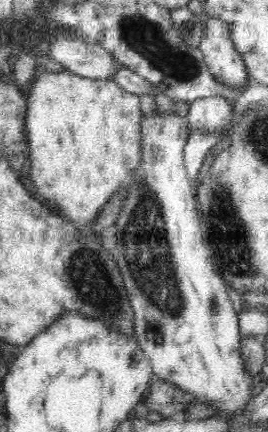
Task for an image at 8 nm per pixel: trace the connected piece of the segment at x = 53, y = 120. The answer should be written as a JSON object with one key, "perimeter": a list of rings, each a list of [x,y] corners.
{"perimeter":[[[65,70],[62,72],[45,71],[35,79],[32,87],[25,91],[27,108],[25,113],[25,144],[29,147],[29,160],[31,160],[31,180],[35,184],[34,189],[39,192],[39,196],[52,204],[59,213],[65,215],[68,220],[78,227],[87,227],[95,222],[95,217],[99,210],[107,204],[109,198],[118,192],[125,182],[131,178],[131,174],[139,168],[142,158],[142,120],[144,117],[139,95],[127,92],[120,84],[111,79],[88,79],[77,76]]]}

